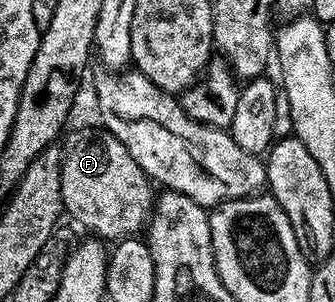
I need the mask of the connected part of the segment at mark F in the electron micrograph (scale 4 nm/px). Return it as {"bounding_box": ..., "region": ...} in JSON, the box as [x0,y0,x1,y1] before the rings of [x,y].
{"bounding_box":[60,130,156,240],"region":[[[78,130],[75,134],[65,135],[60,176],[65,213],[90,230],[86,232],[102,240],[137,235],[149,223],[156,197],[155,187],[144,168],[132,160],[132,152],[128,152],[128,148],[124,148],[109,130],[98,130]]]}

